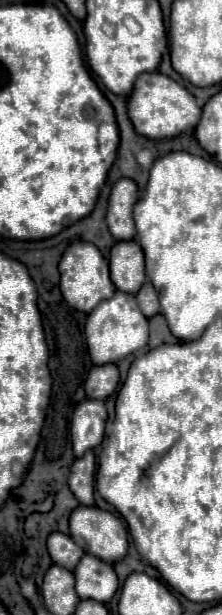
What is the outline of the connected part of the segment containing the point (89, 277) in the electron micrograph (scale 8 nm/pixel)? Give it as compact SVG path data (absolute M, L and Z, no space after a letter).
M79 241L67 247L59 263L59 275L61 275L59 289L61 289L63 299L73 309L79 309L83 313L89 313L99 301L113 297L115 293L115 285L109 279L109 263L103 259L101 251L93 243L87 243L87 241Z

